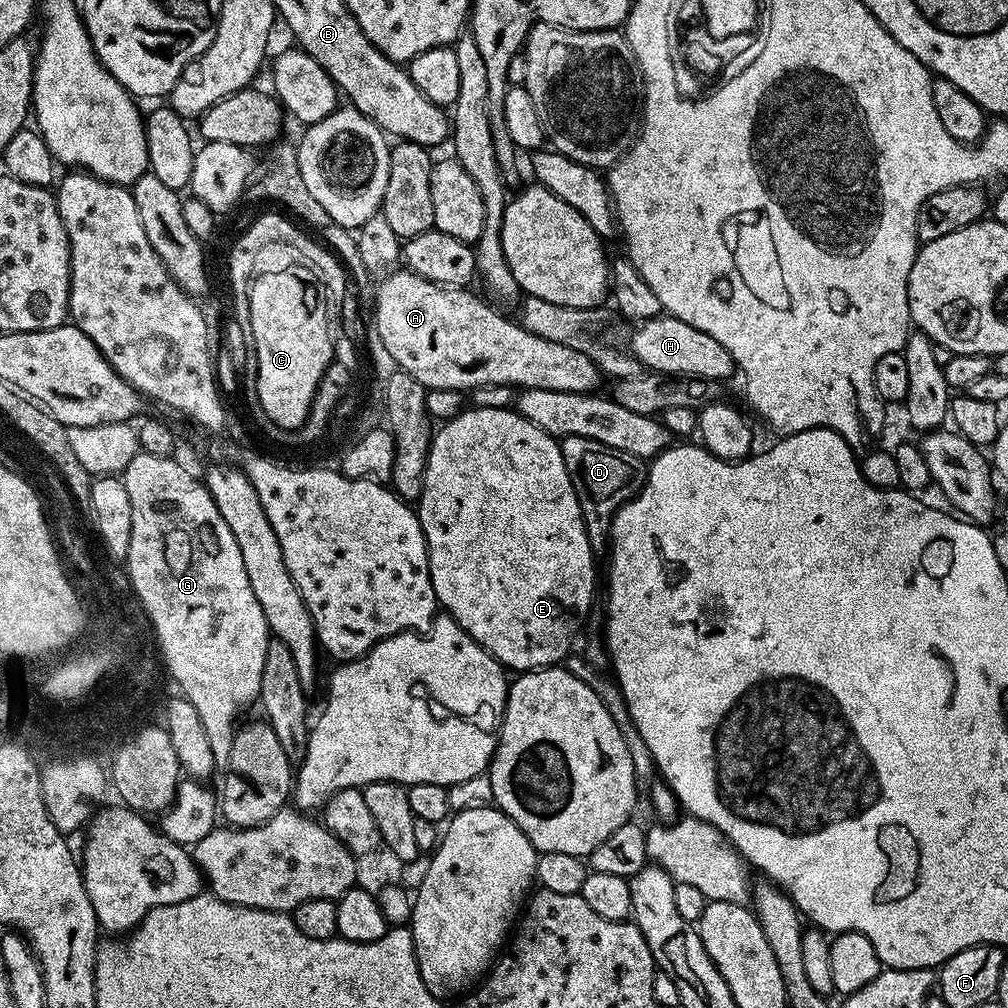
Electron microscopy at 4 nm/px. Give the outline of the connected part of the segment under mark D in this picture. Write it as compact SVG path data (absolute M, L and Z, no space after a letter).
M578 435L563 437L560 449L567 473L578 494L591 556L598 564L605 563L611 555L612 519L617 509L643 488L647 481L647 465L635 455Z

